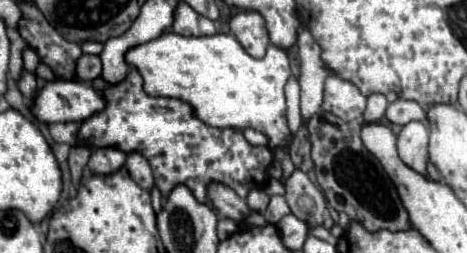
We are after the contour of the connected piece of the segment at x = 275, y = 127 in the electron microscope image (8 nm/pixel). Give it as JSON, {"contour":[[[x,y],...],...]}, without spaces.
{"contour":[[[167,30],[153,42],[145,42],[141,46],[133,46],[133,50],[127,50],[125,62],[137,68],[139,74],[145,78],[145,92],[149,96],[167,96],[167,98],[179,98],[189,102],[197,118],[209,126],[239,128],[239,130],[255,128],[269,138],[269,148],[281,146],[289,136],[283,86],[291,76],[291,64],[287,52],[275,44],[269,44],[267,54],[261,60],[257,60],[243,50],[243,46],[235,40],[233,34],[213,34],[213,36],[195,38],[195,36],[179,36]]]}

